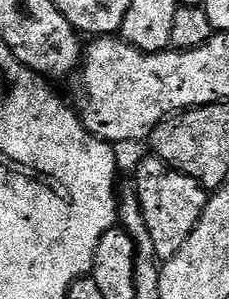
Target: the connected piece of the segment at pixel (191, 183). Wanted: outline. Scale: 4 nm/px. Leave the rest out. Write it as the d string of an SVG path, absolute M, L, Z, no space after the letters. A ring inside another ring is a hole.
M156 158L145 160L138 166L135 183L157 259L164 262L175 258L175 254L179 254L179 250L187 246L187 238L191 238L195 226L199 226L199 218L203 218L203 210L207 206L210 193L195 178Z

